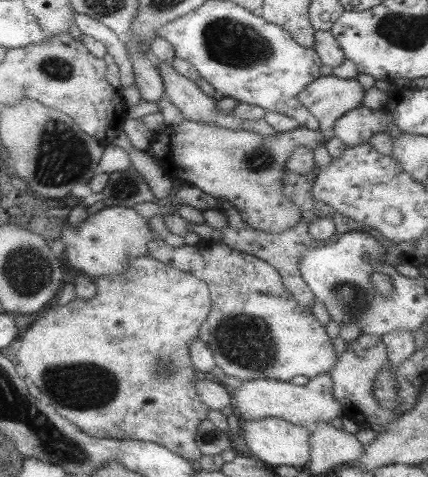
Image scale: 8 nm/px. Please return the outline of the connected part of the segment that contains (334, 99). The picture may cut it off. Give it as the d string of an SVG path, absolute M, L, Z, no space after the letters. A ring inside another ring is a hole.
M320 75L298 94L298 100L319 122L319 131L326 140L335 137L336 121L349 110L362 106L366 95L357 79L340 79Z

